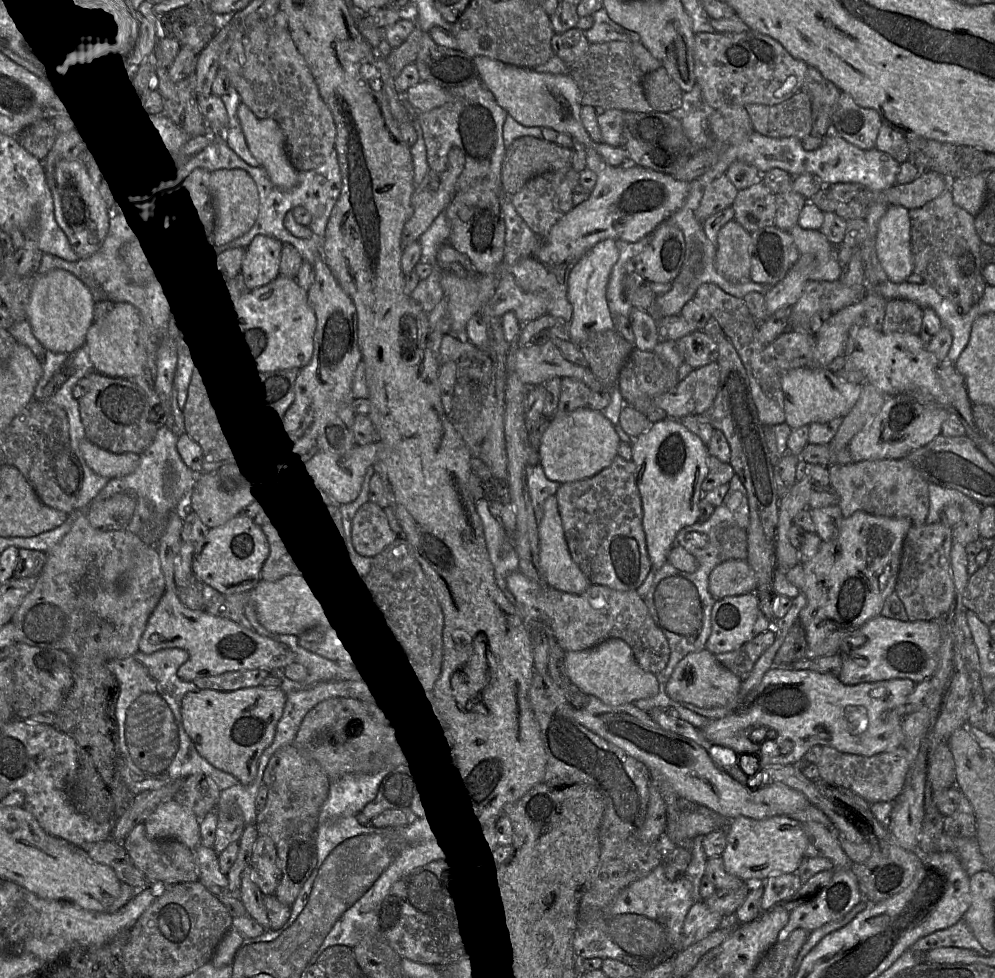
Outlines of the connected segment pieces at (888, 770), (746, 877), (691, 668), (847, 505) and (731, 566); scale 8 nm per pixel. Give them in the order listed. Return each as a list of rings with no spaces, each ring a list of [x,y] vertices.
[[[824,746],[817,766],[820,779],[830,785],[848,789],[869,803],[894,802],[903,789],[910,767],[910,754],[904,746],[873,756],[843,753],[831,746]]]
[[[739,816],[726,829],[727,844],[722,854],[726,871],[752,885],[774,874],[796,874],[805,857],[808,838],[804,825],[789,816],[753,819]]]
[[[704,649],[686,655],[675,667],[666,685],[668,696],[678,703],[690,703],[700,708],[725,706],[739,693],[742,681],[724,667],[716,655]]]
[[[882,459],[828,467],[830,486],[839,496],[838,506],[845,517],[856,511],[876,516],[909,518],[913,526],[926,523],[929,514],[929,483],[903,459]]]
[[[726,560],[709,577],[709,592],[717,600],[727,596],[756,593],[755,573],[746,560]]]

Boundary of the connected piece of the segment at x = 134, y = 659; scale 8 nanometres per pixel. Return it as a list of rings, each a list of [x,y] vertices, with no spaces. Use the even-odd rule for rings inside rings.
[[[165,648],[151,654],[141,651],[132,656],[107,661],[108,669],[119,682],[120,694],[116,705],[116,719],[119,730],[120,776],[133,795],[145,790],[154,790],[175,780],[185,780],[193,774],[210,777],[222,791],[237,783],[231,774],[221,771],[207,762],[196,750],[187,735],[181,716],[181,702],[188,692],[197,692],[199,688],[192,681],[179,678],[179,667],[187,661],[189,654],[182,648]]]

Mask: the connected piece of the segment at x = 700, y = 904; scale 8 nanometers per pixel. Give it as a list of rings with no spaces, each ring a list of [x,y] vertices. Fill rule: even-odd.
[[[703,900],[694,902],[683,928],[682,949],[704,939],[720,926],[723,916],[710,910]]]

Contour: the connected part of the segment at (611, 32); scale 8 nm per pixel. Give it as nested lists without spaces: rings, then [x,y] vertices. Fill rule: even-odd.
[[[602,7],[593,15],[593,25],[584,31],[589,43],[603,43],[609,41],[641,42],[640,36],[612,21],[607,11]]]

